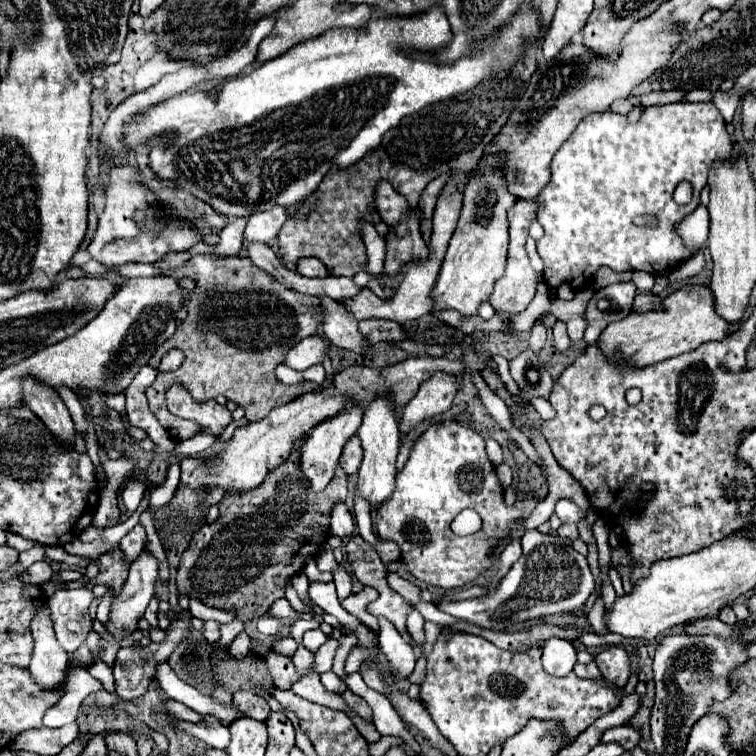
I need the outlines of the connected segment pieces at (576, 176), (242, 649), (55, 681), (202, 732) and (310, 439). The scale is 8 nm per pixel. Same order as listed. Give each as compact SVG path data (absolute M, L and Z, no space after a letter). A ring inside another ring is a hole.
M675 102L651 106L645 108L637 124L629 124L625 116L613 112L589 114L553 156L551 182L537 198L543 200L537 220L543 226L545 236L537 242L537 254L545 264L545 284L551 288L569 284L573 290L581 290L583 284L603 266L611 268L613 272L643 270L653 276L665 276L681 262L689 260L695 252L683 244L675 228L699 206L699 194L707 184L711 166L717 160L727 160L731 148L733 142L725 130L725 120L711 102ZM683 180L691 182L693 186L693 200L687 206L673 202L673 190ZM639 214L657 218L657 226L635 226L633 218Z
M242 631L234 639L234 645L230 647L230 654L233 659L237 661L242 661L246 658L248 651L250 650L251 639L246 634L245 631Z
M41 606L37 610L37 616L31 622L31 630L35 638L35 652L29 670L43 688L57 688L65 678L69 656L55 638L49 606Z
M209 718L201 724L194 724L182 720L173 721L173 726L176 730L183 730L183 732L189 732L193 736L197 736L199 740L207 742L209 746L213 748L221 748L225 750L225 746L231 742L231 734L227 728L223 728L215 718Z
M349 406L349 408L345 408L345 412L341 412L341 416L335 416L333 420L325 420L325 422L317 424L317 428L313 428L313 432L303 442L303 446L299 450L299 466L301 466L303 476L311 482L311 488L315 492L323 490L331 482L333 472L339 464L341 450L347 444L347 440L357 434L357 430L361 426L361 418L363 418L361 408L359 406Z

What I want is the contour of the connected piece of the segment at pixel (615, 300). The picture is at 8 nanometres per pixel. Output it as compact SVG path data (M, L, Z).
M617 282L597 290L587 306L589 344L597 340L609 322L619 322L633 312L633 298L637 288L633 282Z

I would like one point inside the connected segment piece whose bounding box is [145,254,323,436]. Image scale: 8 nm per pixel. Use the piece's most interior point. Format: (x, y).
(233, 351)

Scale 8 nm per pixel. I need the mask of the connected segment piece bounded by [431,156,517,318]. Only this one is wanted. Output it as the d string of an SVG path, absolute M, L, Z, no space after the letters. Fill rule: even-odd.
M485 156L485 160L481 160L481 172L477 172L465 188L461 216L443 258L439 278L433 286L433 312L457 310L461 316L469 318L477 314L479 304L489 300L495 282L505 274L509 246L507 210L515 202L517 198L505 192L505 180L501 180L493 168L493 156Z

